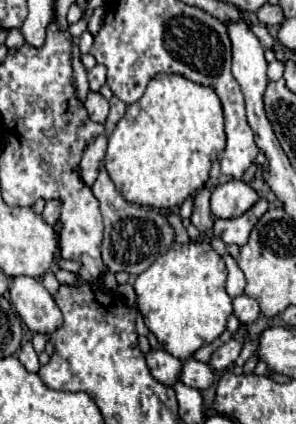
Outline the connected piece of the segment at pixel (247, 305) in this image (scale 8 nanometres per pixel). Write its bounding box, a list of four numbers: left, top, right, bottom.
[234,295,260,325]

